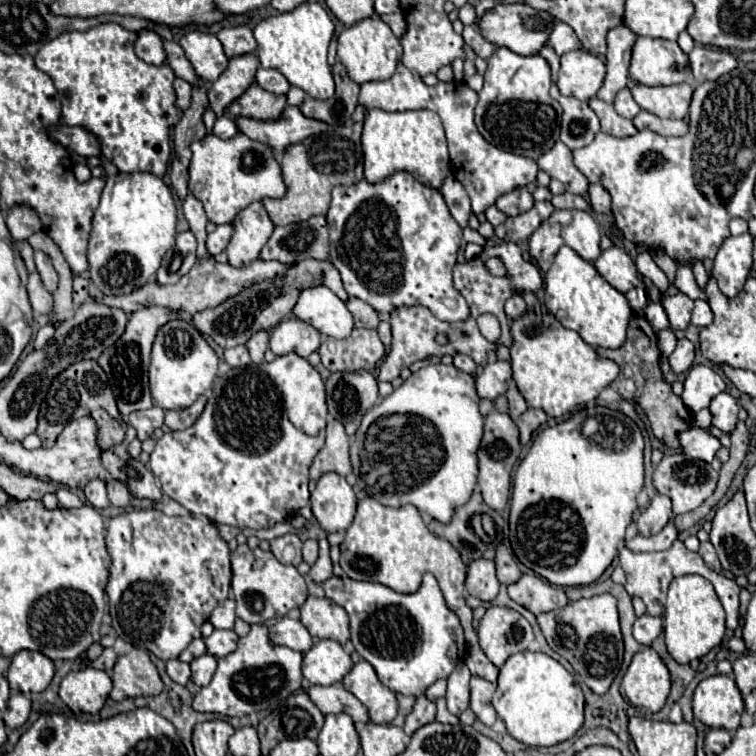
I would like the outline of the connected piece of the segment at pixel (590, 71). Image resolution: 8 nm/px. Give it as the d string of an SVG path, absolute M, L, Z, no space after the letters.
M584 49L564 53L560 59L558 89L562 95L572 95L580 101L588 101L600 89L606 69L604 61Z

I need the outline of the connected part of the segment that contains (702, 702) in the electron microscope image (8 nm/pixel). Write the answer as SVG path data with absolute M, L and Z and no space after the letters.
M712 675L698 683L692 701L694 717L708 727L736 731L744 713L742 695L728 675Z

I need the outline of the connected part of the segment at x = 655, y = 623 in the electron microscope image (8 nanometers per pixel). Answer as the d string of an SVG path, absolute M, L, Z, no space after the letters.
M644 613L634 623L634 637L640 645L650 645L662 633L662 619Z

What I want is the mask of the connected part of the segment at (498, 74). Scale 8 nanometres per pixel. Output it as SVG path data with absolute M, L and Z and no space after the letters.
M496 47L488 59L484 87L476 107L476 127L480 135L502 151L538 159L550 151L560 137L562 107L550 97L550 65L540 55L518 55L506 47Z

